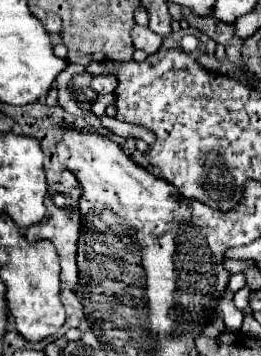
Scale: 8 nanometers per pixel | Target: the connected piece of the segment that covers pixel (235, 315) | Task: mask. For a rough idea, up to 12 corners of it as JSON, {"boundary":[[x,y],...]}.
{"boundary":[[231,297],[221,303],[227,331],[239,331],[243,313],[233,305]]}

